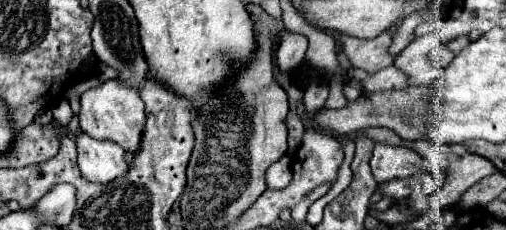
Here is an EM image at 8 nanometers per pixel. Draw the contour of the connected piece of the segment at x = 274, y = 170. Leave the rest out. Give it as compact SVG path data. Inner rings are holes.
M284 155L267 168L267 186L269 188L285 188L291 180L291 160Z

